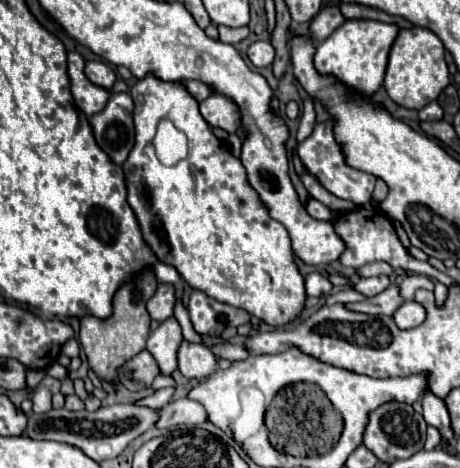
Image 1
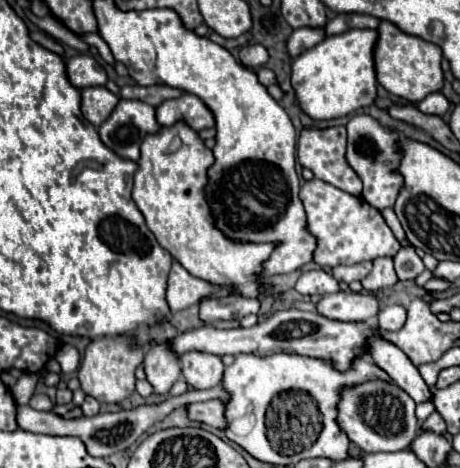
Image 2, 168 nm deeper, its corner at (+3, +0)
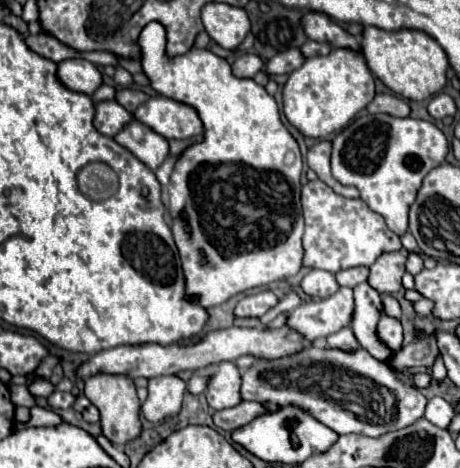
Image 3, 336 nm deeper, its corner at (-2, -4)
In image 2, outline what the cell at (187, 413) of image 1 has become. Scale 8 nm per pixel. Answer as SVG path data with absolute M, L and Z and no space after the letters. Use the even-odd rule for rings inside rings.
M208 400L208 402L196 402L186 406L188 418L196 422L204 422L214 428L224 428L224 402L222 400Z

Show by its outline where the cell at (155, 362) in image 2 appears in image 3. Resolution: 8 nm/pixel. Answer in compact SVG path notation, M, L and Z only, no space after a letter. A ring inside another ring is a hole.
M159 376L149 380L149 396L141 406L143 416L149 422L161 422L167 416L181 412L185 382L175 376Z

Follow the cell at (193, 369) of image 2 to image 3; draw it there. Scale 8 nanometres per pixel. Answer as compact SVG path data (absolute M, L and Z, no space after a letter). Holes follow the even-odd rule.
M221 362L217 374L211 376L211 386L207 388L207 402L213 410L233 408L241 402L241 374L233 362Z

